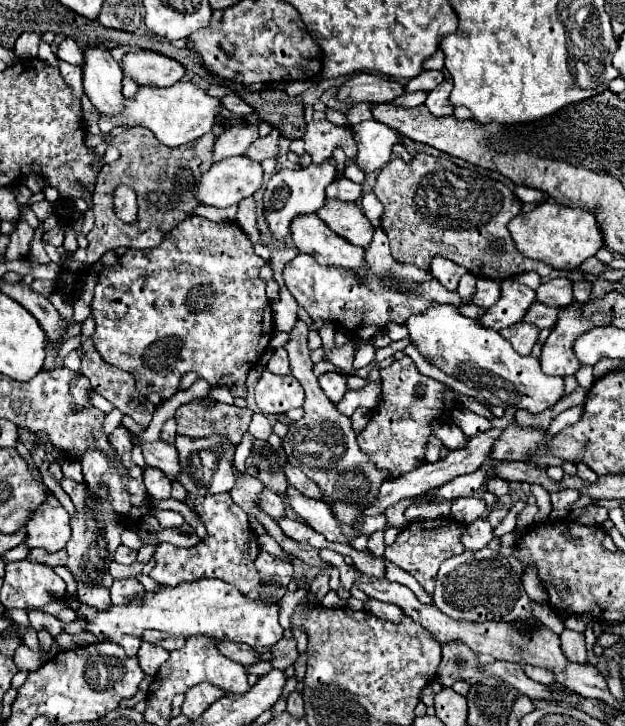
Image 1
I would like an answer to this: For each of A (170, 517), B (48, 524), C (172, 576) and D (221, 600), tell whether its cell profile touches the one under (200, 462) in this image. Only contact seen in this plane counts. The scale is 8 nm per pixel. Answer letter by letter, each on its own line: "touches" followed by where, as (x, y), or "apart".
A: apart
B: apart
C: touches (208, 494)
D: apart

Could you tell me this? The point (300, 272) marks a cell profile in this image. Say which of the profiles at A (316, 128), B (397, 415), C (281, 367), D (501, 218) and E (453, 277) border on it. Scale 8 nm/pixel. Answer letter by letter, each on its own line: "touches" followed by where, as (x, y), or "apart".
A: apart
B: apart
C: apart
D: touches (393, 256)
E: touches (441, 282)

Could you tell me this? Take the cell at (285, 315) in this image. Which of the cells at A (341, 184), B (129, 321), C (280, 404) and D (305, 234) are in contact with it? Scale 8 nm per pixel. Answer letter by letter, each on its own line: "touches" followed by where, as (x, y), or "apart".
A: apart
B: touches (272, 317)
C: apart
D: apart

